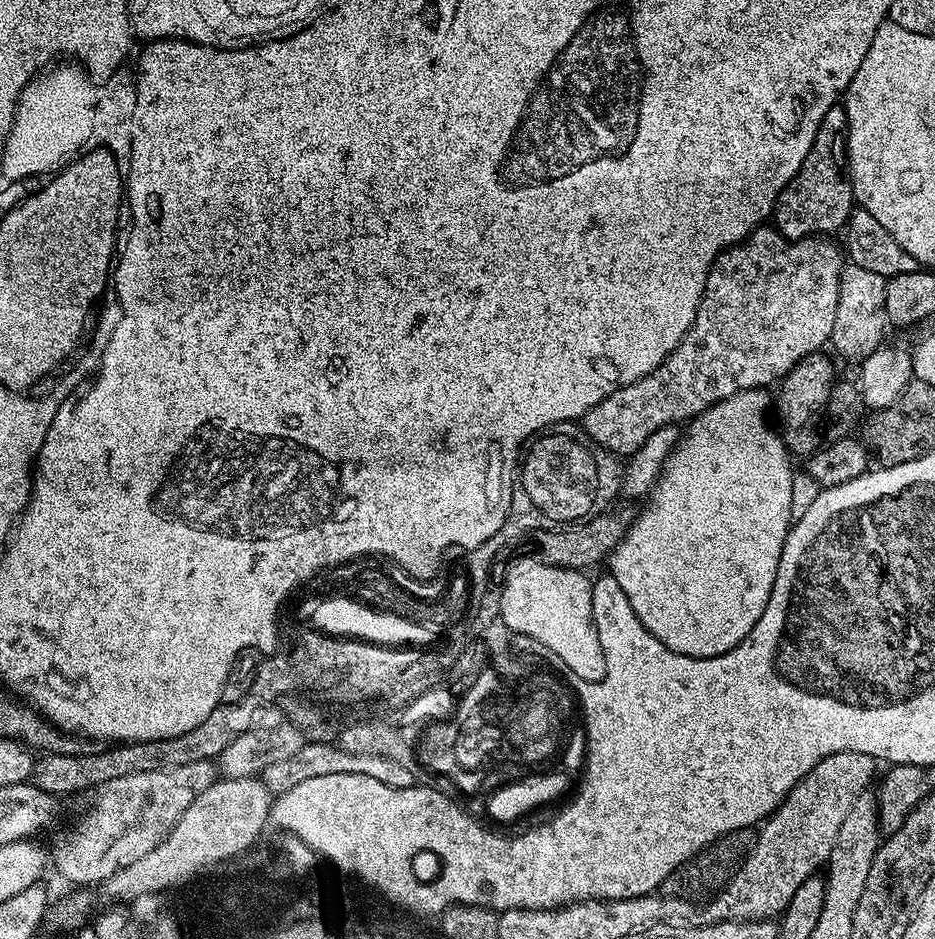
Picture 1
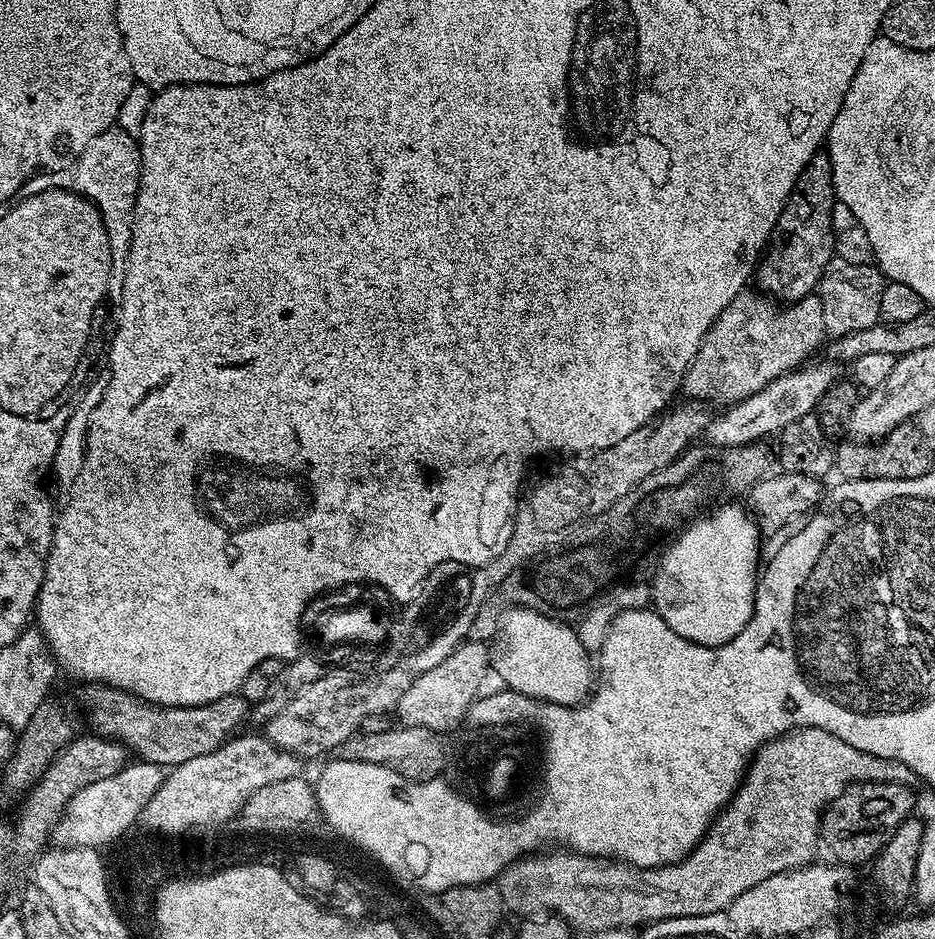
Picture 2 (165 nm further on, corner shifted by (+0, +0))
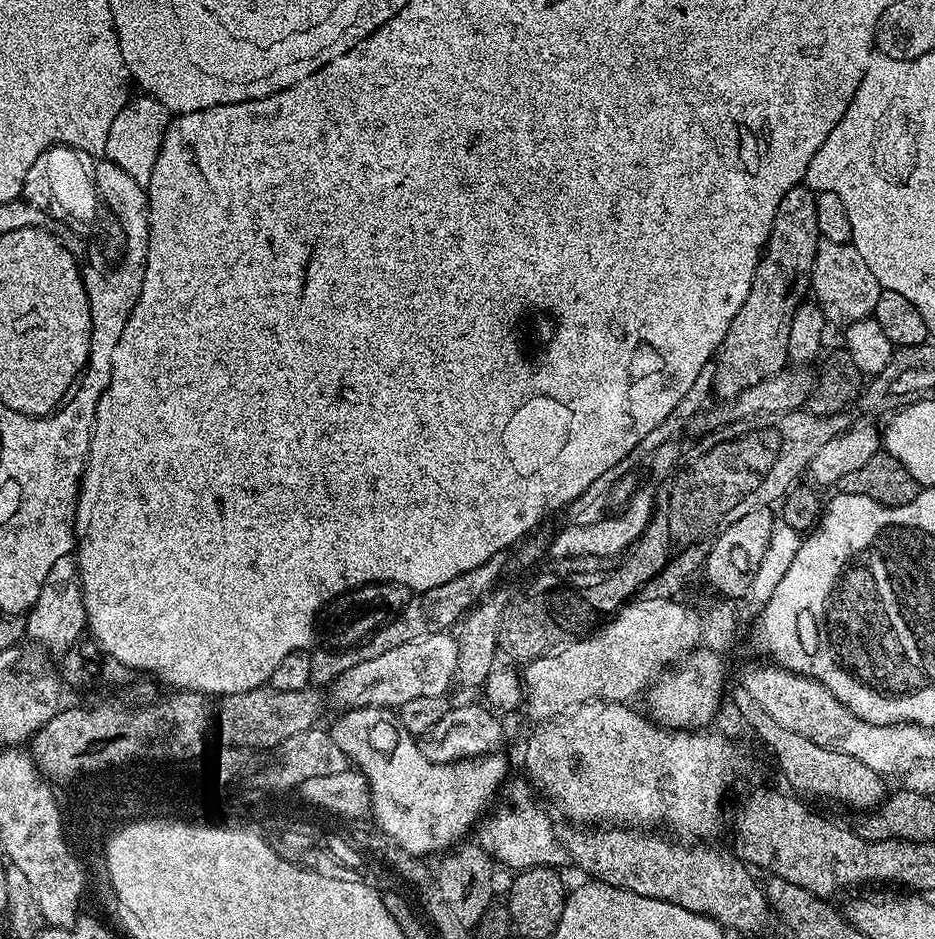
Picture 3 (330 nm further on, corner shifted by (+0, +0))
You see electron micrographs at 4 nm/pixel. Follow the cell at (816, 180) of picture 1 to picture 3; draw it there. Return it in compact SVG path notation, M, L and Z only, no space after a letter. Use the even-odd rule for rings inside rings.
M807 186L786 190L774 222L770 226L766 251L761 255L750 282L750 294L742 310L734 314L726 338L714 357L715 397L733 401L750 386L785 369L788 359L789 330L792 315L805 299L812 282L816 246L820 240L816 214L817 193ZM805 292L805 296L804 296Z

